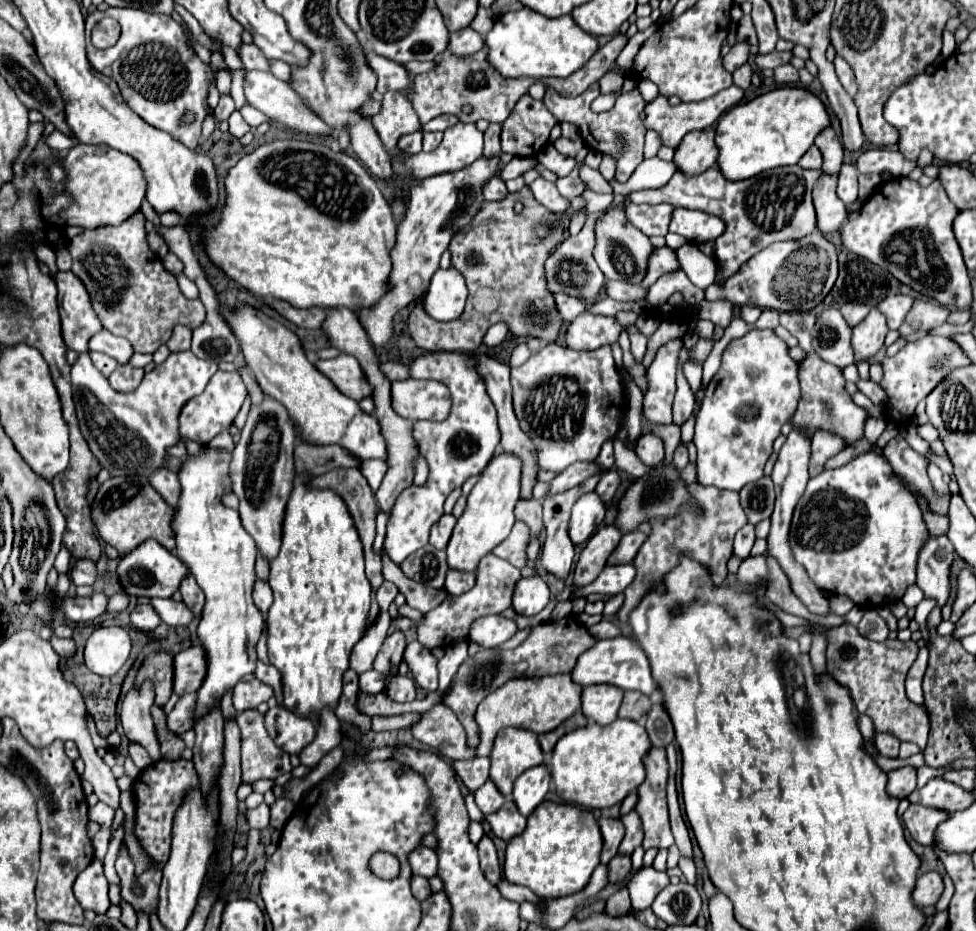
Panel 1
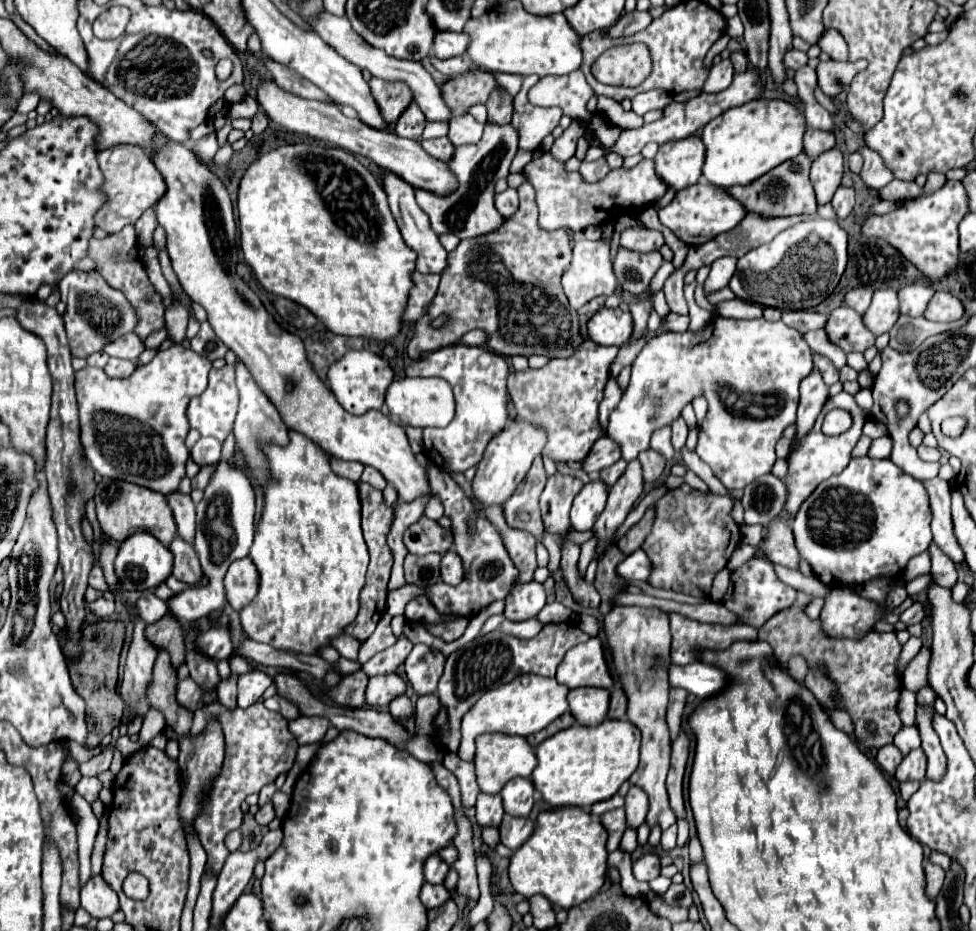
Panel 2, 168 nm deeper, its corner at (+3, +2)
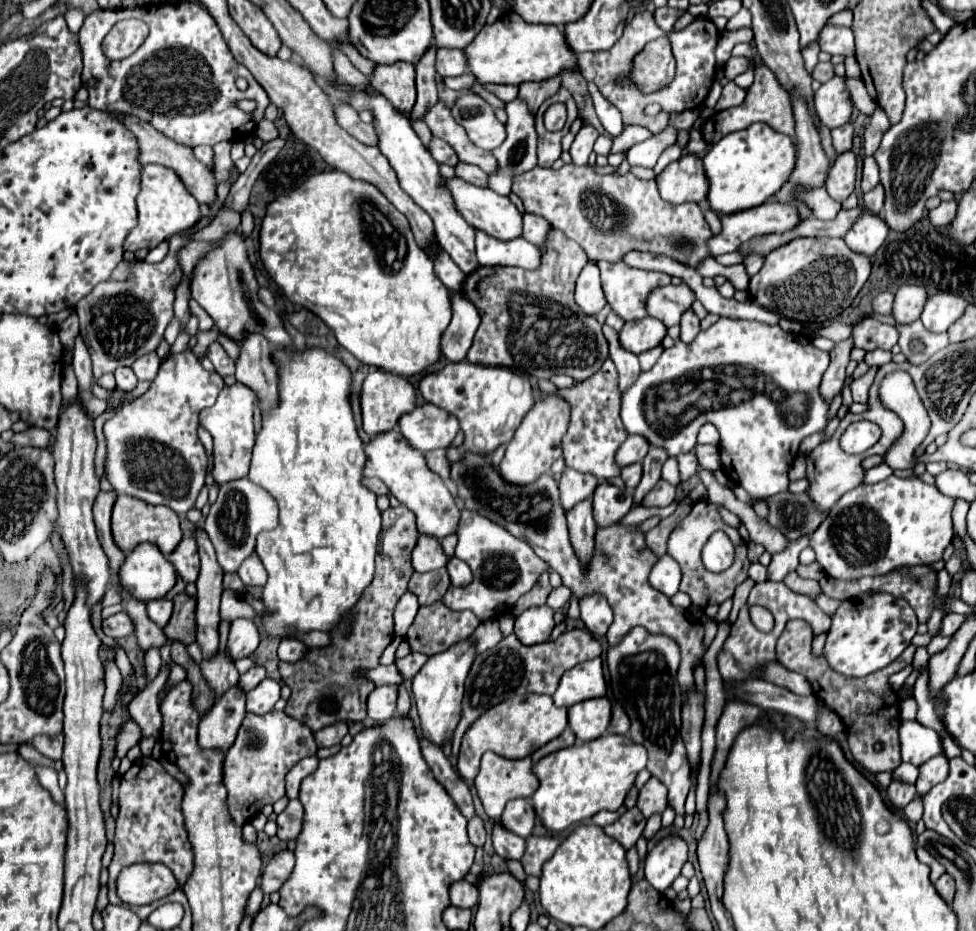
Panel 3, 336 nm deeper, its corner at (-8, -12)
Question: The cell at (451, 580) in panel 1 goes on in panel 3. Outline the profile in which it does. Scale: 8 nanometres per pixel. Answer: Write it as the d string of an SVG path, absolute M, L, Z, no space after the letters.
M452 556L452 558L448 560L446 570L448 570L450 580L452 580L454 586L466 586L466 584L470 584L470 580L472 580L472 572L470 572L468 564L462 562L462 560L456 558L456 556Z

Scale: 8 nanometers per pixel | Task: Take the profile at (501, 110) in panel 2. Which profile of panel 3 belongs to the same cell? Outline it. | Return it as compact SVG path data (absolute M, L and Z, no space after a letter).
M562 74L552 76L550 80L520 84L520 96L530 104L530 108L538 110L538 106L540 106L546 98L554 96L554 92L558 92L560 86L562 86Z

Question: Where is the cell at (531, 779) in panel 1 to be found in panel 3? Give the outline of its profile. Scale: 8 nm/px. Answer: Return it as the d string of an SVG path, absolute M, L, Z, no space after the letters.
M518 798L518 800L510 800L500 816L500 824L522 836L522 838L528 838L532 834L532 828L534 828L534 820L536 820L536 814L534 814L534 808L530 804L530 800L526 798Z

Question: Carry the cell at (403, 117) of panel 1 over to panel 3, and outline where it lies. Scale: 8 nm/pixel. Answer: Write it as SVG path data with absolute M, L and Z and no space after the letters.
M376 64L372 78L372 86L382 92L394 108L412 110L416 100L416 84L414 84L414 66L402 64Z

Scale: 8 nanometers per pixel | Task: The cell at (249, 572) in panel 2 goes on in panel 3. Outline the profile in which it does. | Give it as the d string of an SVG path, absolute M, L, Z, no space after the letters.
M258 554L250 556L250 560L244 560L240 564L238 576L246 586L264 586L266 584L266 570L262 568L262 560L258 560Z

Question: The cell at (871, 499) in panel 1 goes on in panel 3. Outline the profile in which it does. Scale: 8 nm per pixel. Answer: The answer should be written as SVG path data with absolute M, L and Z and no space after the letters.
M892 474L882 482L862 484L846 492L834 504L834 508L824 518L820 528L810 536L810 546L814 548L816 560L822 564L826 574L838 580L888 574L894 568L910 564L934 564L942 560L942 554L954 536L952 508L954 498L940 494L936 486L926 484L920 478L898 478Z

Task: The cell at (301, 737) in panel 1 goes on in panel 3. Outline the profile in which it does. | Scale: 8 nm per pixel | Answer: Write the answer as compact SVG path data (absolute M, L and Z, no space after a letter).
M336 722L332 726L326 726L318 732L314 732L314 738L316 738L316 744L318 748L324 748L324 746L334 746L334 744L340 744L340 740L348 734L348 724L346 722Z

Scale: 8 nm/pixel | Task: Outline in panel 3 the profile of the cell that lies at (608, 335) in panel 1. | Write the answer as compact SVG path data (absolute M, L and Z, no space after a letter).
M650 316L638 320L638 322L626 322L620 332L620 342L626 350L634 354L642 354L658 344L662 344L666 336L666 326L660 320L654 320Z

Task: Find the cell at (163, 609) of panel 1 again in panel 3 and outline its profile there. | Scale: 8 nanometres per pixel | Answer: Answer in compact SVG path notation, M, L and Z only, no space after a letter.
M240 478L220 486L218 500L210 508L210 514L204 522L204 530L216 548L216 556L224 572L236 572L238 566L254 552L256 536L262 530L276 528L276 524L278 524L278 506L272 500L272 496L260 486L254 486L248 478Z

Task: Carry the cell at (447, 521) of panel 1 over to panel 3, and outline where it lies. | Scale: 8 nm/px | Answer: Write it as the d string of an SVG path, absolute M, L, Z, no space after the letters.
M420 536L412 552L412 568L416 572L430 572L446 566L448 556L442 552L442 546L432 536Z

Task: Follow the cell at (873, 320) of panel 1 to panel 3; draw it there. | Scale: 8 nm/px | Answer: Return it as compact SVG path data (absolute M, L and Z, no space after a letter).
M904 284L902 288L898 288L894 300L894 312L892 312L896 322L910 324L918 320L926 304L926 298L928 298L926 288L922 288L920 284Z

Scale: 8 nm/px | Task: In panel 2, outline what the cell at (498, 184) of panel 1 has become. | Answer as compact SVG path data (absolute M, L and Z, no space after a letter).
M507 188L505 192L495 194L495 208L499 210L501 216L511 216L517 210L517 190L515 188Z

